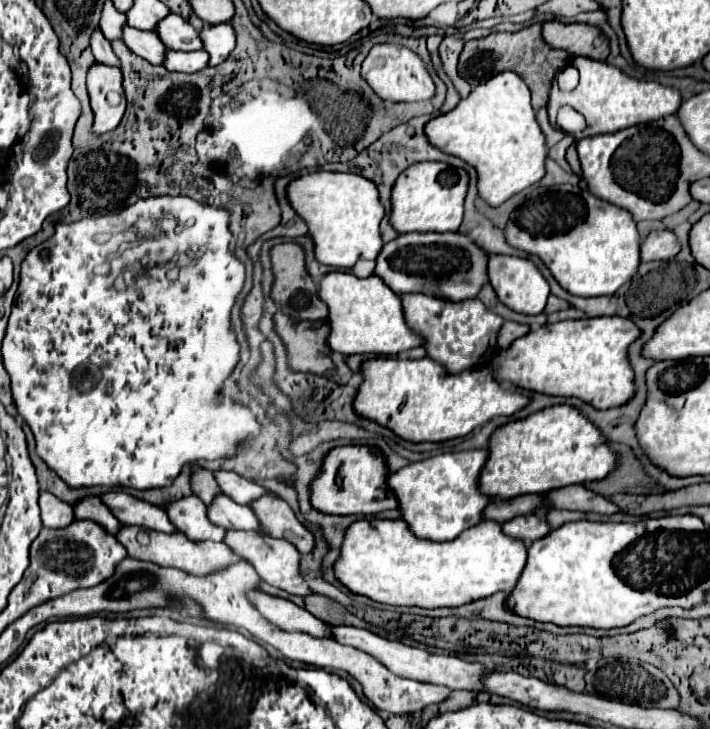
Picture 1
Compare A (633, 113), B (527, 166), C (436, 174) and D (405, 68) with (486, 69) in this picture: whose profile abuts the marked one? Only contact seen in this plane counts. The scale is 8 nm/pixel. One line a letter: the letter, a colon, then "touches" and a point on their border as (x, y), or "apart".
A: touches (550, 93)
B: touches (520, 78)
C: apart
D: apart

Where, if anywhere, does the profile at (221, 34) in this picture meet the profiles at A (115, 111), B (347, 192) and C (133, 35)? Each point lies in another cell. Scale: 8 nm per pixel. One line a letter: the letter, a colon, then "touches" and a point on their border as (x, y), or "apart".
A: apart
B: apart
C: apart

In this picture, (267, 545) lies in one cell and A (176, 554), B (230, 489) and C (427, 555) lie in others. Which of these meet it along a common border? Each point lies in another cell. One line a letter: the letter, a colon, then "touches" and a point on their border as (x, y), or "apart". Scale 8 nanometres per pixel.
A: touches (235, 551)
B: apart
C: apart

